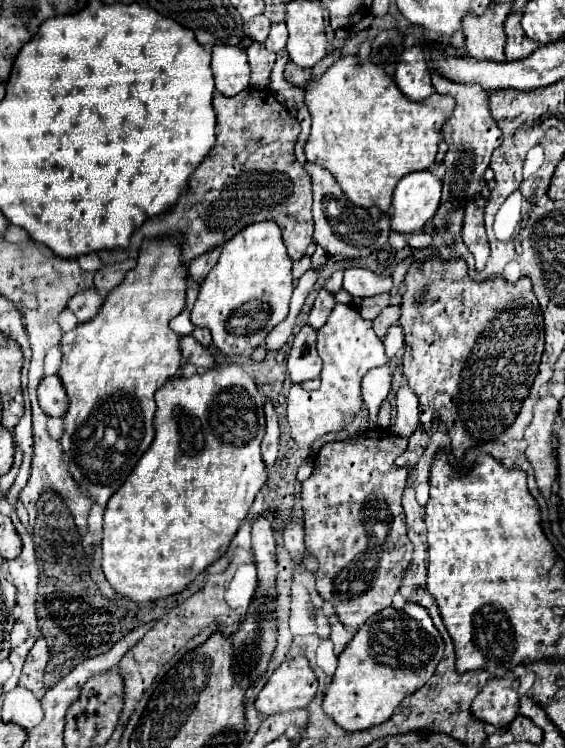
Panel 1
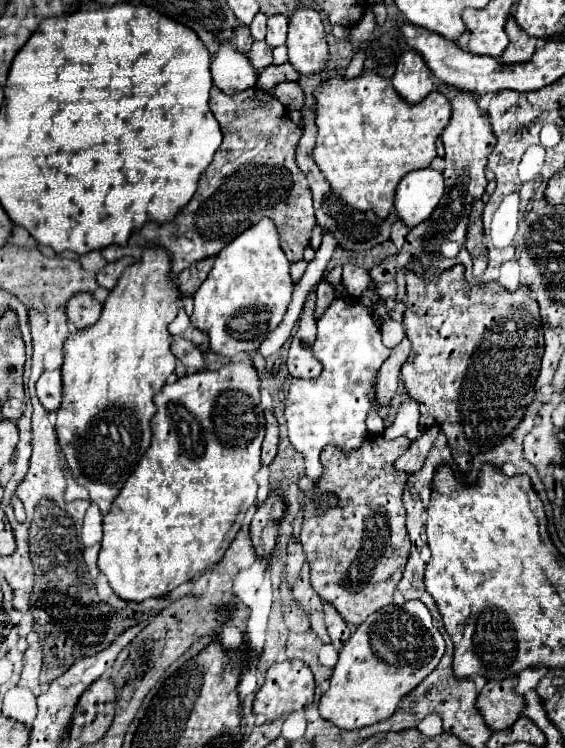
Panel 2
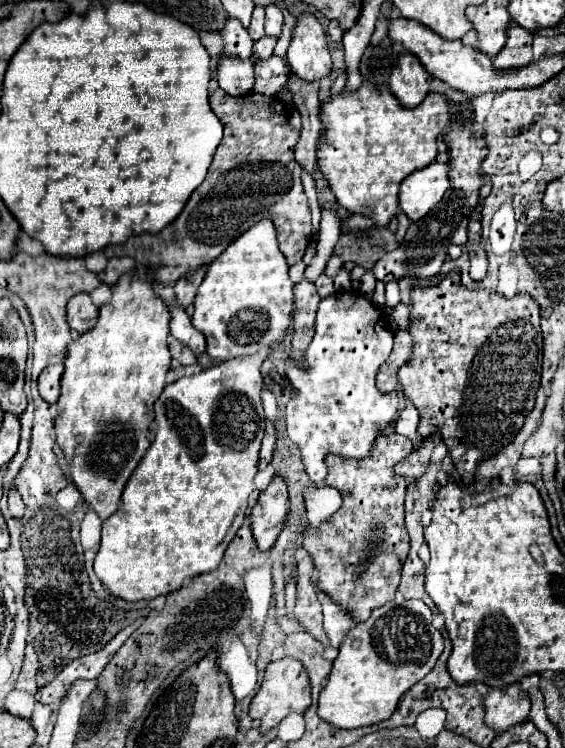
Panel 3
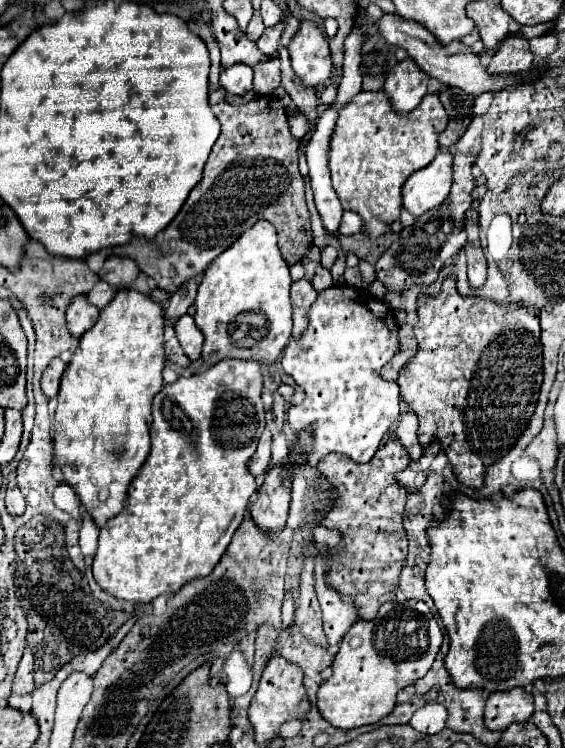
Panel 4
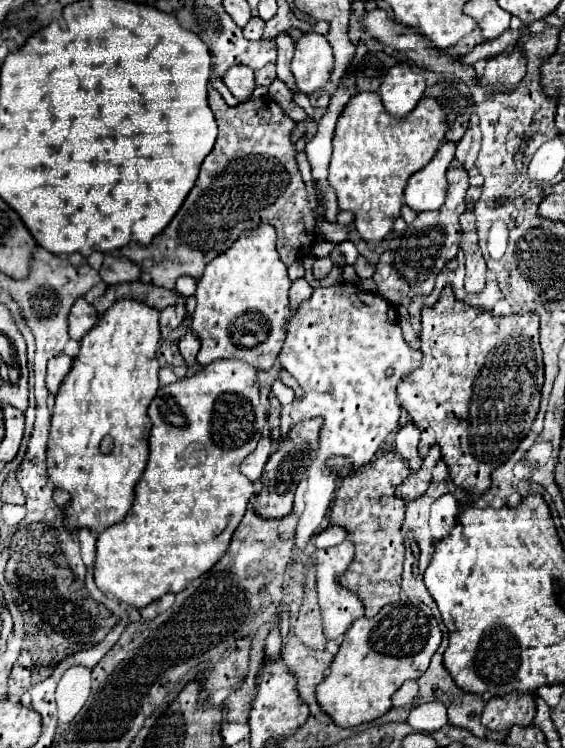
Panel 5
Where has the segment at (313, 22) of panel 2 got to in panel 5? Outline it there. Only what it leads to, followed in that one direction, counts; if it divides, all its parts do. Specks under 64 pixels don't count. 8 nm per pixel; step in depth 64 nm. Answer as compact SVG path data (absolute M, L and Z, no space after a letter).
M304 32L296 42L296 52L292 58L292 74L296 78L298 92L306 96L320 92L330 80L332 64L332 46L328 44L326 36Z

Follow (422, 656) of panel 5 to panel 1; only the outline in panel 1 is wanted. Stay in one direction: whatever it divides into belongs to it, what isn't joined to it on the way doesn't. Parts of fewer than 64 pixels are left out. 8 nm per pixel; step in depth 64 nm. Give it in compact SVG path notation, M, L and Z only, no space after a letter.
M408 602L402 610L396 610L392 606L384 608L384 612L374 614L354 634L354 638L344 648L344 652L338 656L338 668L336 668L332 682L322 700L324 714L330 716L340 728L352 730L352 732L366 730L370 726L386 722L394 714L396 706L402 702L402 698L406 694L416 692L430 680L438 662L442 660L442 654L444 654L442 636L436 630L436 626L432 624L432 618L424 606L420 606L416 602Z

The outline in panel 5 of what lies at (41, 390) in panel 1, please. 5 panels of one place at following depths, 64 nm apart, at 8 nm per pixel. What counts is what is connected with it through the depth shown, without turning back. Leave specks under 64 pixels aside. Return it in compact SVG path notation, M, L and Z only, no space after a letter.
M60 354L60 356L54 356L50 362L48 362L48 376L46 376L46 386L52 394L58 392L58 386L62 384L64 376L70 372L72 368L72 362L74 358L72 356L66 356L66 354Z

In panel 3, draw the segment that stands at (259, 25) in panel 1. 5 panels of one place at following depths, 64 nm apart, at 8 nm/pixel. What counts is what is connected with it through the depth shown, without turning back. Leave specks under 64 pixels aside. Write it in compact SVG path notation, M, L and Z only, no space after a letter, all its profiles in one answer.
M258 4L254 8L254 14L252 14L252 22L248 26L248 34L254 38L254 40L260 40L264 36L264 8Z

